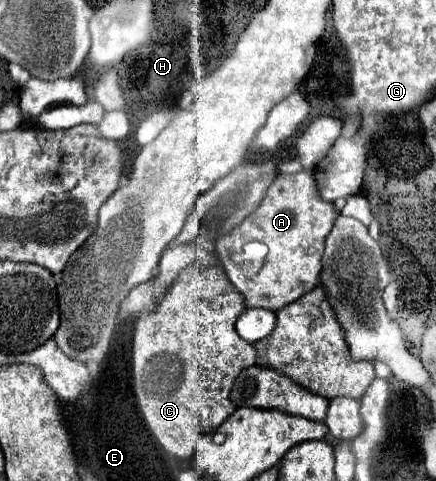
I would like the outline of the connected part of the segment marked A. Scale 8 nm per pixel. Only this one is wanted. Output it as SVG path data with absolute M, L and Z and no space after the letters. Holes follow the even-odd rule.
M302 169L292 175L278 175L260 205L230 233L220 235L214 241L216 257L230 283L244 297L246 307L278 311L314 289L320 281L324 239L332 231L336 217L338 211L334 205L328 205L328 201L320 197L312 171ZM250 241L260 241L268 247L258 269L246 269L232 259L232 253L240 253Z

